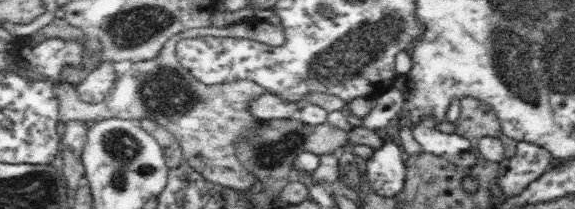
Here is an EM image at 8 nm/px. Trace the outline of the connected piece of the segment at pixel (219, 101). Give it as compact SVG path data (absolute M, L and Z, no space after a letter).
M240 19L230 27L194 27L166 40L154 59L131 64L128 71L114 79L112 90L100 103L89 104L82 101L75 84L69 84L67 81L60 84L55 89L59 99L59 119L65 122L108 118L139 121L149 117L174 135L184 159L206 180L234 190L248 190L254 176L236 158L232 143L234 139L254 131L258 119L248 114L246 99L264 94L264 87L246 79L226 81L213 86L197 82L189 71L178 63L175 49L179 41L206 36L256 40L270 46L282 45L284 42L280 27L256 19Z

